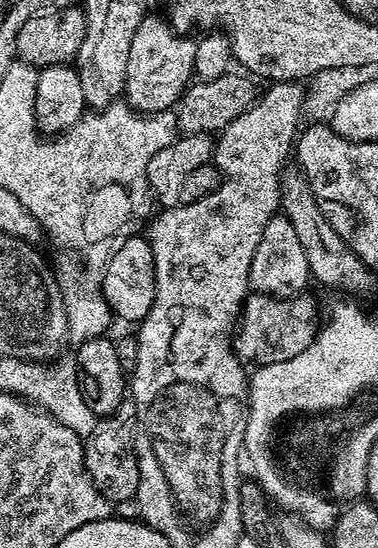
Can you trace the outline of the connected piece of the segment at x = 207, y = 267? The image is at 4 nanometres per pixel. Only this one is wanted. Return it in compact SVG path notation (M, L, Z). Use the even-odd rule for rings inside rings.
M275 81L268 87L271 88L264 96L262 94L247 111L222 130L214 144L213 163L223 170L223 184L212 195L196 203L188 202L186 205L160 210L149 223L149 238L155 262L155 304L142 323L138 324L137 329L141 331L139 347L145 347L145 357L155 361L163 357L161 343L169 345L171 339L191 339L191 353L201 353L201 361L205 361L197 379L215 391L223 392L223 395L234 394L239 387L249 387L248 372L243 372L244 364L235 354L233 328L249 298L253 253L257 253L257 245L261 245L261 233L265 233L265 225L269 225L281 207L281 176L288 162L287 154L290 151L292 154L300 130L299 117L304 106L305 91L298 82ZM161 319L171 319L169 325L175 323L179 329L183 327L185 333L191 331L191 337L177 337L179 329L175 329L175 335L173 329L169 329L171 333L165 329L161 335Z

